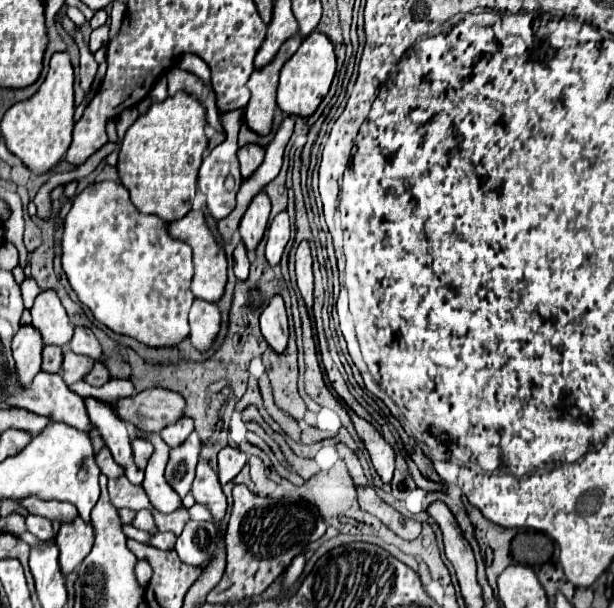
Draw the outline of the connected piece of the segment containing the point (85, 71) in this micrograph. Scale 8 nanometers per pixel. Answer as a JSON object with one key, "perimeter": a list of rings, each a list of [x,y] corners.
{"perimeter":[[[76,30],[74,33],[70,33],[74,41],[78,45],[80,52],[80,86],[85,92],[85,99],[87,104],[92,100],[95,93],[92,90],[92,83],[94,81],[94,76],[97,73],[98,64],[94,59],[93,54],[88,49],[88,46],[84,43],[83,35],[80,30]]]}

